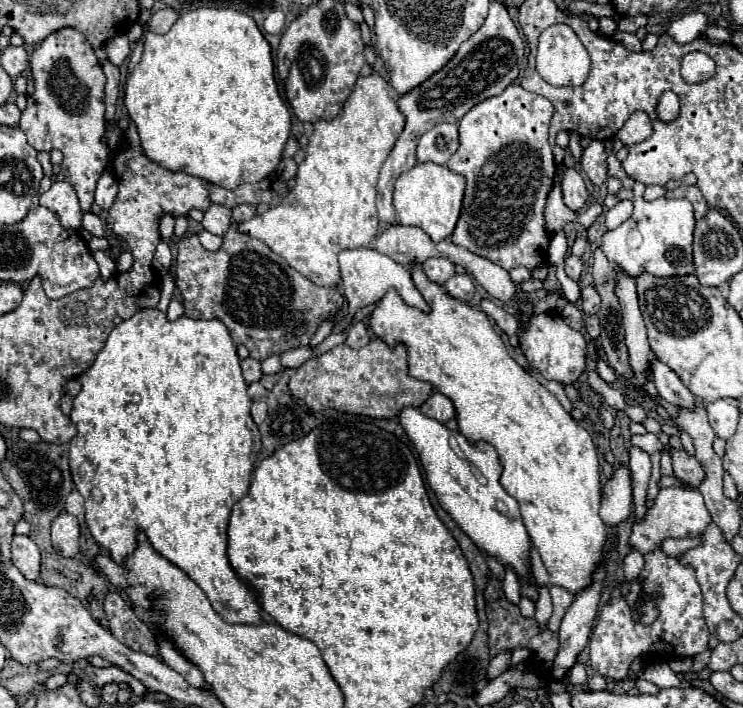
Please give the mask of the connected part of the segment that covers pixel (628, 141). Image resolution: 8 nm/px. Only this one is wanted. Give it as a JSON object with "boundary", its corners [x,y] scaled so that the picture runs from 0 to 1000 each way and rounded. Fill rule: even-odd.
{"boundary":[[[852,158],[847,164],[847,169],[841,172],[841,178],[830,186],[830,195],[841,206],[849,206],[855,201],[863,201],[863,198],[873,195],[876,186],[879,186],[879,178],[876,178],[873,161],[871,158]]]}

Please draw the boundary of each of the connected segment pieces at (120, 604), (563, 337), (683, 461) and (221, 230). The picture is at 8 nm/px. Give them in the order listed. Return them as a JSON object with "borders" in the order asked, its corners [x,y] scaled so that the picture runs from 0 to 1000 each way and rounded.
{"borders":[[[[147,836],[141,845],[141,867],[149,895],[179,918],[211,927],[211,904],[198,881],[192,881],[179,859],[157,836]]],[[[701,429],[701,444],[712,444],[715,455],[707,469],[699,469],[699,483],[712,506],[715,517],[723,520],[734,534],[750,537],[755,542],[769,542],[779,534],[779,528],[787,523],[787,477],[782,469],[766,463],[755,446],[742,444],[725,444],[717,446],[715,429]]],[[[906,636],[903,650],[906,650],[908,675],[941,686],[941,681],[946,678],[946,661],[941,658],[935,644],[927,644],[922,636]]],[[[284,288],[284,291],[276,297],[276,305],[273,305],[273,311],[271,311],[271,319],[273,319],[279,328],[284,328],[284,331],[300,333],[300,331],[306,328],[306,322],[311,319],[311,294]]]]}

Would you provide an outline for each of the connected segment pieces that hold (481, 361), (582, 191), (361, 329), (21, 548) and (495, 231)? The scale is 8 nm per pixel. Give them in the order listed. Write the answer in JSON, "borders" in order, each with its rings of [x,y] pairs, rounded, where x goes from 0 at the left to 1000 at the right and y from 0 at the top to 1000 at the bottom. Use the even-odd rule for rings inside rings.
{"borders":[[[[553,376],[553,390],[569,421],[575,421],[580,441],[569,444],[567,438],[548,432],[534,412],[524,410],[499,444],[502,472],[518,480],[524,489],[534,483],[548,489],[550,528],[561,537],[580,540],[588,554],[602,556],[610,565],[618,610],[631,624],[653,621],[666,630],[677,655],[674,686],[701,712],[704,737],[742,814],[742,825],[758,828],[769,839],[787,833],[798,822],[798,808],[809,797],[817,768],[817,743],[803,723],[809,715],[809,667],[803,667],[806,650],[793,610],[769,590],[747,556],[725,542],[682,500],[677,480],[658,458],[653,441],[607,421],[596,404],[577,398],[564,376]]],[[[760,237],[755,266],[758,266],[758,282],[769,297],[779,299],[790,288],[793,271],[787,266],[787,254],[774,237]]],[[[480,455],[470,463],[470,472],[467,472],[467,486],[472,492],[489,492],[491,486],[497,486],[499,480],[499,469],[497,463],[489,458],[489,455]]],[[[17,757],[15,766],[15,791],[26,802],[26,808],[36,819],[52,819],[52,797],[55,797],[55,780],[50,768],[39,757]]],[[[685,119],[677,133],[645,144],[618,169],[618,212],[607,220],[602,237],[612,246],[623,246],[629,266],[618,314],[607,331],[610,345],[645,359],[680,381],[696,376],[720,381],[736,370],[742,331],[734,325],[731,297],[750,243],[739,203],[739,172],[744,158],[747,153],[736,138],[704,127],[699,119]]]]}

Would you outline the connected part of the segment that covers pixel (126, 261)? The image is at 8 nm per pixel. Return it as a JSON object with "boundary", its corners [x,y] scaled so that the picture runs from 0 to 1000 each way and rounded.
{"boundary":[[[166,350],[166,353],[160,356],[160,362],[155,364],[155,373],[157,373],[157,381],[160,381],[160,384],[171,384],[171,381],[176,379],[176,373],[179,373],[179,362],[176,362],[176,356]]]}

